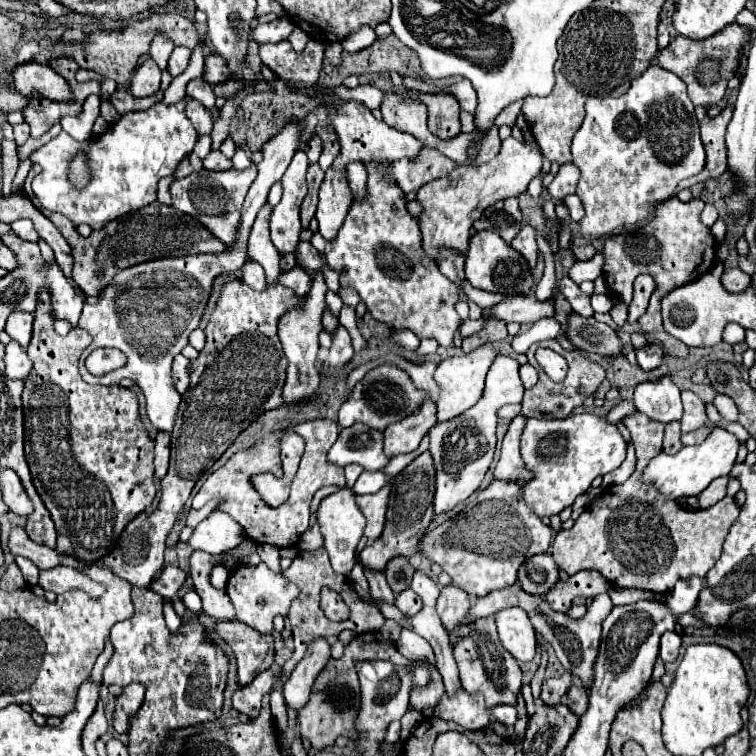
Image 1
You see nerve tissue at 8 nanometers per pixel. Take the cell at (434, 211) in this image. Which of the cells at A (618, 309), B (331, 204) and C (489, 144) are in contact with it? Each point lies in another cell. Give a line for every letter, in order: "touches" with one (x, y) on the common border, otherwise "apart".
A: apart
B: apart
C: touches (492, 158)

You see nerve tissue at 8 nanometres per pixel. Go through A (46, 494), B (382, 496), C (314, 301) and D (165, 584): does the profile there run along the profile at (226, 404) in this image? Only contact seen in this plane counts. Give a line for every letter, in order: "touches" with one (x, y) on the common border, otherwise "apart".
A: touches (118, 536)
B: apart
C: touches (282, 346)
D: touches (155, 577)

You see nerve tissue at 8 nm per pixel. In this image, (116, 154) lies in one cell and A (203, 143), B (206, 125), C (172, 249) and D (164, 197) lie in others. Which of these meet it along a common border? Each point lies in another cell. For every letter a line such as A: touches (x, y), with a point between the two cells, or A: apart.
A: touches (195, 143)
B: touches (189, 119)
C: touches (40, 202)
D: touches (159, 182)

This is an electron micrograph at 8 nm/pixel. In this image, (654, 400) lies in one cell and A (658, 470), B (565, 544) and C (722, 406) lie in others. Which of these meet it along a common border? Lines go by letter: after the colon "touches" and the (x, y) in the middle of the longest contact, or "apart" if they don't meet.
A: apart
B: touches (651, 417)
C: apart

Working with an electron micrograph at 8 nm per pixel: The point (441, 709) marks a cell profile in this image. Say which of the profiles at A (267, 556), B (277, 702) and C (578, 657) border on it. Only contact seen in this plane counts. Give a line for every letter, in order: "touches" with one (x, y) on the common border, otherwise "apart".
A: apart
B: apart
C: apart

